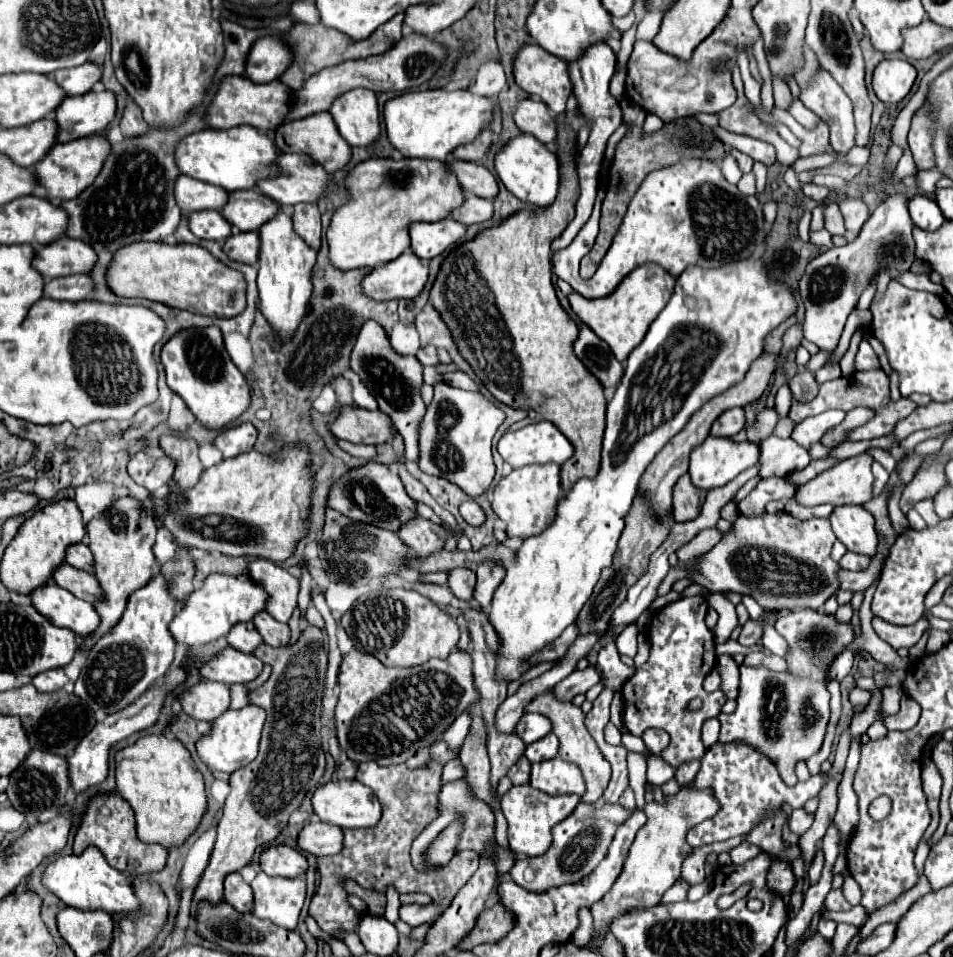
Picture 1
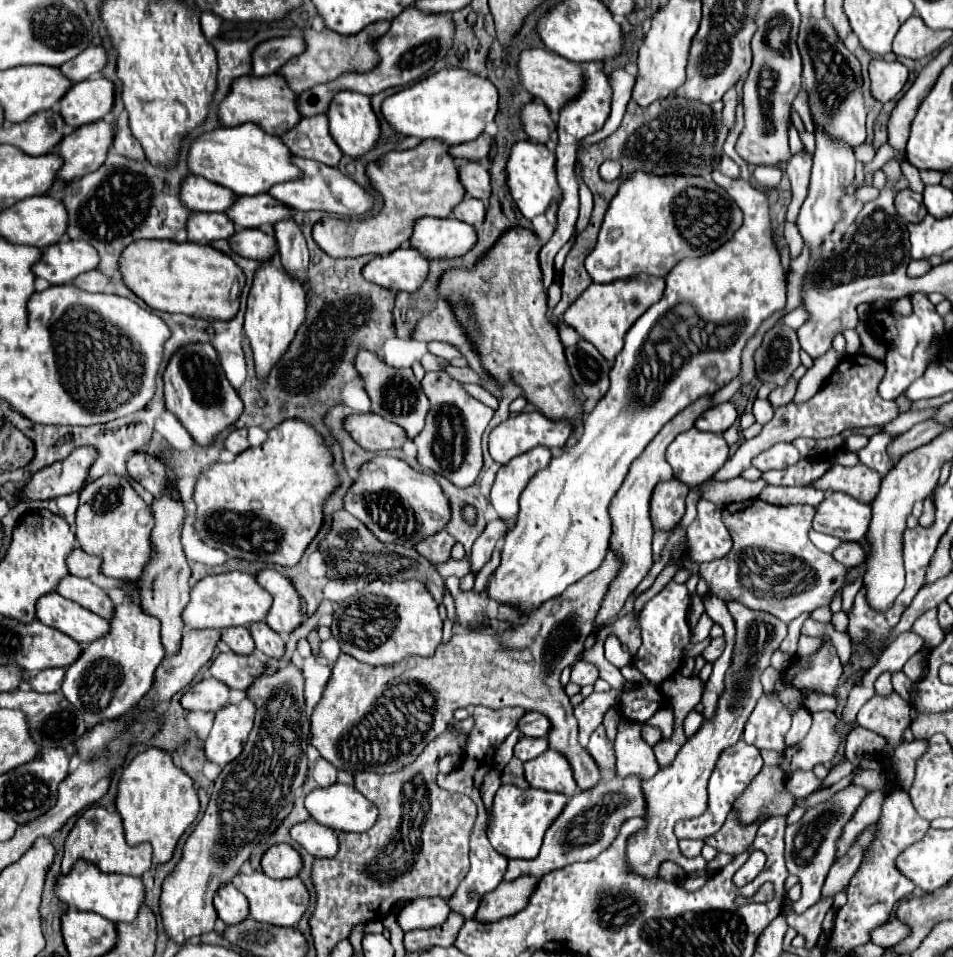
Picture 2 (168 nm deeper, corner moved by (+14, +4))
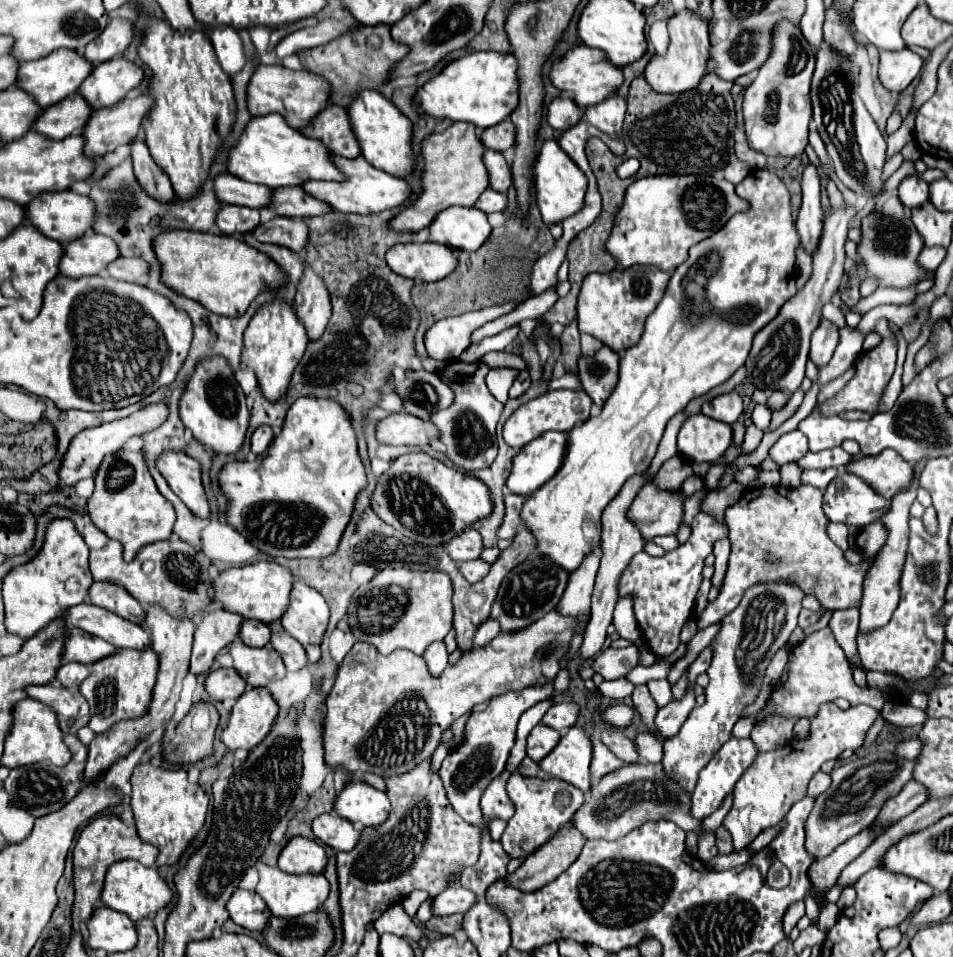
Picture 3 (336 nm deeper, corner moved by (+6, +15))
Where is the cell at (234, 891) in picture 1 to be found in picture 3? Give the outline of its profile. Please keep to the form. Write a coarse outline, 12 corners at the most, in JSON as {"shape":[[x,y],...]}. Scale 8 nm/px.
{"shape":[[236,890],[228,912],[238,926],[262,932],[272,918],[256,892]]}

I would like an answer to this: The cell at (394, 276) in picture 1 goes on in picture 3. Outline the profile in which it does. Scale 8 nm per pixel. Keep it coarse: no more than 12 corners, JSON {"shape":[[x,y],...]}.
{"shape":[[436,242],[396,244],[386,262],[396,274],[442,280],[458,264]]}

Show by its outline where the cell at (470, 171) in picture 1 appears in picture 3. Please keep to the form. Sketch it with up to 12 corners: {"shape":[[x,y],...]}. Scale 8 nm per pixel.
{"shape":[[486,150],[490,186],[508,192],[512,186],[510,164],[502,152]]}

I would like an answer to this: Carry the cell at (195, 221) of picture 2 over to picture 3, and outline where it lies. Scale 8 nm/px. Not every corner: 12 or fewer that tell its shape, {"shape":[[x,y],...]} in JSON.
{"shape":[[224,204],[222,234],[246,234],[260,224],[256,208]]}

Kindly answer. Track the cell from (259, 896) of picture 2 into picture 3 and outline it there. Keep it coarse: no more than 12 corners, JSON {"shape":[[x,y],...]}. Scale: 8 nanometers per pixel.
{"shape":[[258,864],[272,916],[296,918],[328,898],[324,874],[286,874]]}

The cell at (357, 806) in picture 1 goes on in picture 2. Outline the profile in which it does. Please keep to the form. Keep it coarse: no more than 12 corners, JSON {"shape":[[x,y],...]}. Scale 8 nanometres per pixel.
{"shape":[[352,785],[306,795],[306,809],[334,831],[368,831],[378,809]]}

